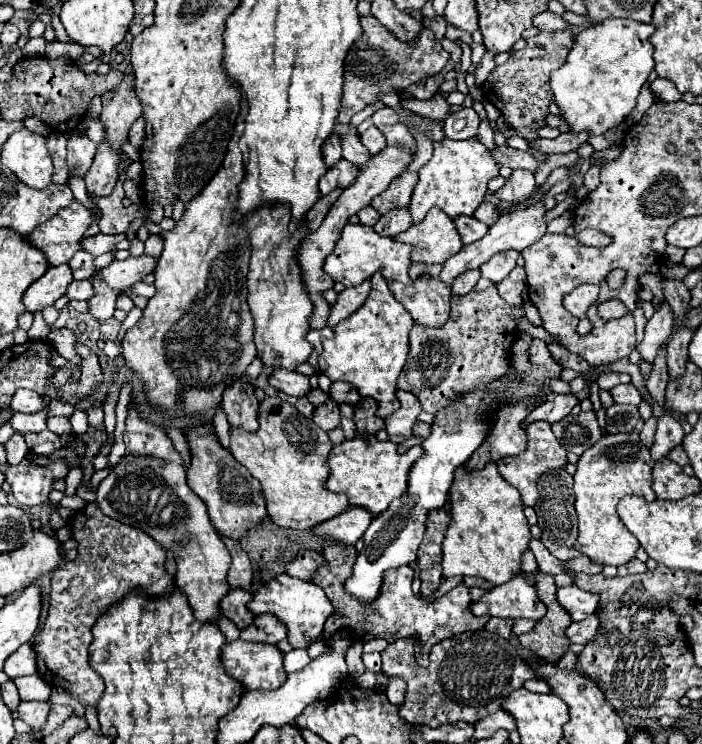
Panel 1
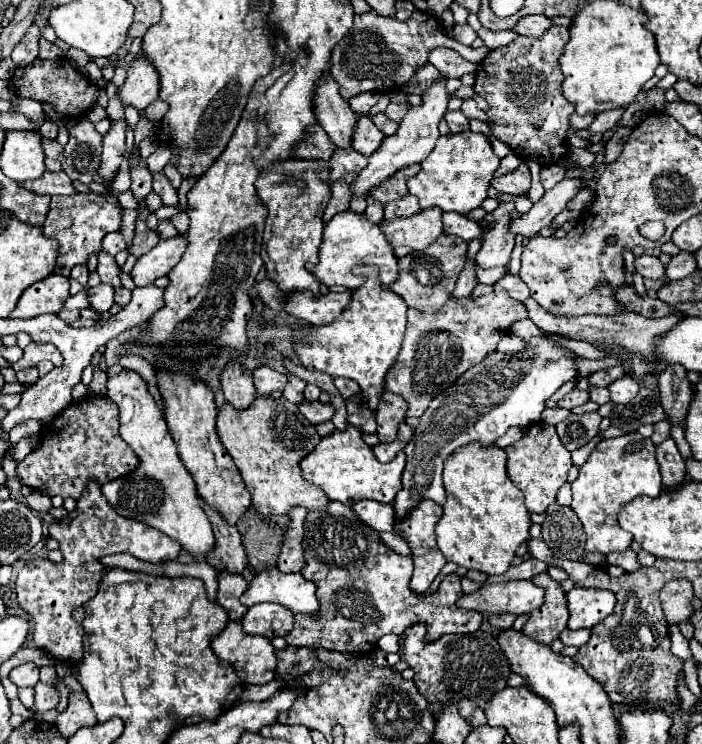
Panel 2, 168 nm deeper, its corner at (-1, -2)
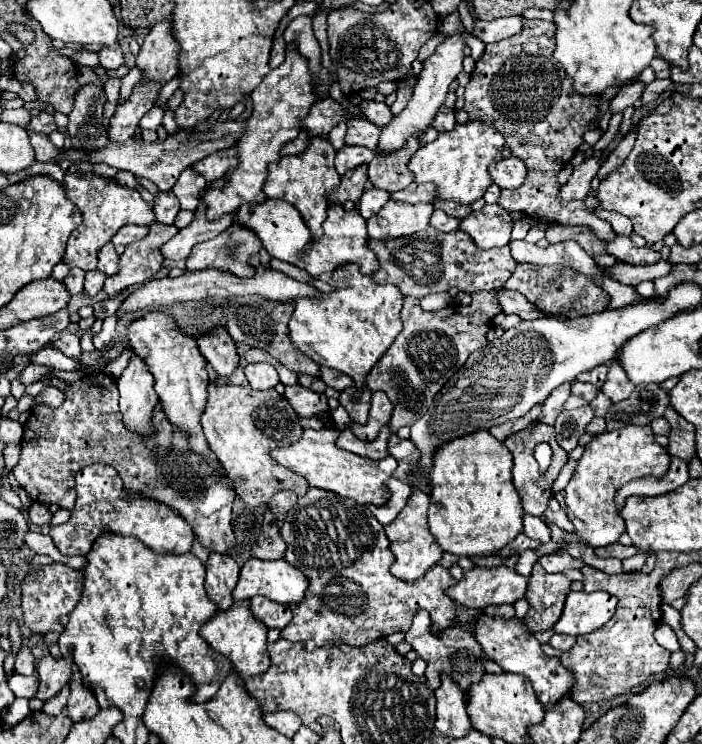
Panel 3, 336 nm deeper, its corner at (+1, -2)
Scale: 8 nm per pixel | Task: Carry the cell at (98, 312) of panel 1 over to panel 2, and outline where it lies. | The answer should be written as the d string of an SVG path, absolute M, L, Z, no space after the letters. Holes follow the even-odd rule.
M99 252L99 266L97 266L97 274L101 278L103 284L111 284L115 290L121 288L121 280L119 280L119 266L115 262L115 258L111 258L109 254Z

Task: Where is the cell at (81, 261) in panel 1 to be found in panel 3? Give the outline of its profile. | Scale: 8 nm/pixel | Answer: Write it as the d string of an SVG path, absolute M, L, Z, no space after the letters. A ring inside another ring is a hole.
M71 268L67 278L63 280L65 288L69 290L69 294L79 294L83 290L83 278L85 278L85 272L83 270L77 270L77 268Z

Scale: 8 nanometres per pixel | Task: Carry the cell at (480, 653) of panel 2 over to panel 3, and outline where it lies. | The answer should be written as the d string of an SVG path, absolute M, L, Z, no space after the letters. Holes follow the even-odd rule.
M417 610L415 618L413 618L413 626L409 628L409 632L405 636L405 640L413 646L413 650L427 662L427 672L425 672L427 686L431 690L435 690L441 684L441 674L449 674L449 676L455 678L455 682L465 692L469 688L469 684L479 682L481 676L485 674L483 662L487 660L487 656L483 654L479 642L473 638L471 632L467 632L459 626L453 626L453 628L447 628L447 630L441 630L441 632L433 634L429 626L431 626L429 614L425 610Z

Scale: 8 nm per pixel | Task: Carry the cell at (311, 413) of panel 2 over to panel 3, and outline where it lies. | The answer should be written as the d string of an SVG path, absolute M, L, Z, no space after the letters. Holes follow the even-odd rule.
M301 384L287 386L283 396L289 400L289 404L297 410L299 416L317 416L317 414L329 410L327 396L325 394L313 392L309 388L301 386Z

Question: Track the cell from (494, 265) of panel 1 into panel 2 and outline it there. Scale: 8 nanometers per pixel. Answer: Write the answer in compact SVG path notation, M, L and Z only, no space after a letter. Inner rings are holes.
M513 202L499 204L495 212L489 212L485 220L495 220L495 226L491 230L485 230L481 234L483 246L479 254L475 256L477 266L481 268L497 268L497 266L507 266L511 260L511 250L515 246L515 236L507 230L509 224L509 212L513 210Z

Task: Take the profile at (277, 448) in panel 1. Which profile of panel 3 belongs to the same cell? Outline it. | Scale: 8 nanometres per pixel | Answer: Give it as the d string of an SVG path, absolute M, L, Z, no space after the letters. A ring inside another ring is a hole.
M209 384L207 404L201 416L201 426L211 452L223 464L229 476L233 476L235 492L251 508L269 502L277 490L293 490L297 496L305 494L309 484L305 478L285 466L273 462L269 450L293 444L303 428L299 426L297 412L275 390L253 390L249 386L223 386Z

